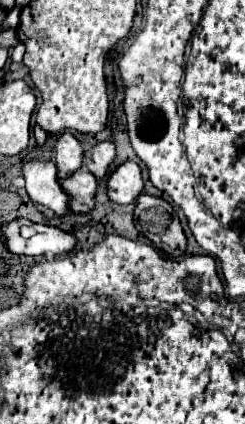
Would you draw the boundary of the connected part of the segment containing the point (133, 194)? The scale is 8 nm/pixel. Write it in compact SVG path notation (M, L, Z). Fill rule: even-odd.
M123 162L109 174L107 196L111 202L133 204L139 194L143 194L143 180L135 162Z

